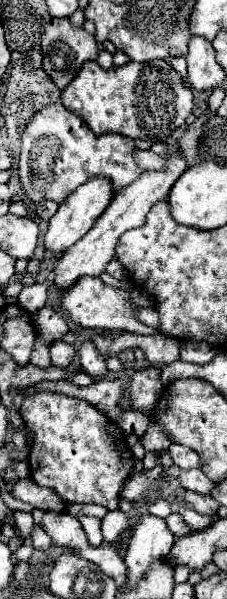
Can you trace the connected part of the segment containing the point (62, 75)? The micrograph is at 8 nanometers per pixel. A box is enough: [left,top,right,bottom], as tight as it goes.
[42,18,98,90]

